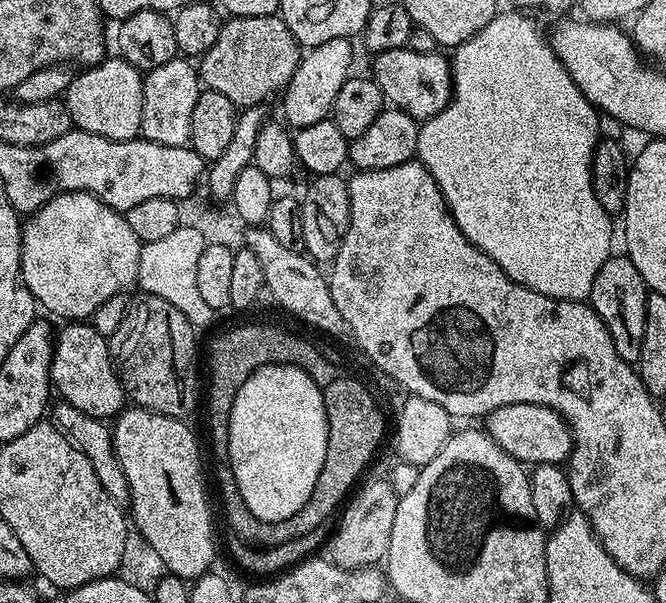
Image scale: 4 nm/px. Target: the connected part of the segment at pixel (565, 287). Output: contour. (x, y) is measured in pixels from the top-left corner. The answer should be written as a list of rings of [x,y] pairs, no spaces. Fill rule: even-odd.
[[[520,10],[507,11],[497,11],[496,17],[486,26],[482,26],[482,30],[478,30],[478,34],[474,34],[474,38],[462,42],[451,53],[451,100],[436,117],[431,117],[420,124],[416,156],[420,163],[426,166],[426,170],[430,170],[430,174],[434,178],[438,190],[444,195],[444,200],[452,211],[454,222],[458,222],[462,234],[466,234],[468,241],[474,246],[478,246],[478,250],[482,250],[491,260],[498,262],[500,269],[511,280],[555,300],[587,301],[591,297],[594,278],[598,274],[598,270],[602,270],[602,266],[613,251],[613,217],[606,210],[602,210],[602,202],[598,202],[592,185],[592,151],[602,136],[600,133],[601,117],[598,115],[598,109],[582,94],[582,90],[578,90],[578,86],[574,82],[574,78],[570,78],[566,66],[562,66],[562,62],[554,54],[545,33],[543,36],[536,29],[536,24],[532,21],[535,19]]]

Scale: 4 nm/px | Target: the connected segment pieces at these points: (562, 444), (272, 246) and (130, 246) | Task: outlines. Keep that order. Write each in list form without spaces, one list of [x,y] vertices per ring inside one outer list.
[[[507,404],[487,413],[486,420],[488,437],[498,442],[498,446],[502,446],[506,454],[510,454],[525,466],[563,465],[572,452],[572,431],[552,408],[537,404]]]
[[[252,226],[247,229],[248,231],[248,240],[246,240],[246,246],[254,253],[254,255],[258,258],[258,262],[262,262],[262,274],[264,275],[264,286],[265,289],[270,293],[272,291],[272,296],[277,300],[278,303],[281,304],[282,307],[285,308],[286,311],[289,312],[292,316],[297,316],[298,319],[301,320],[304,324],[309,324],[312,328],[317,328],[320,332],[344,332],[346,325],[344,323],[344,319],[342,318],[342,314],[338,314],[338,306],[334,306],[334,298],[330,298],[330,290],[328,289],[328,281],[326,279],[325,273],[320,273],[321,270],[303,251],[297,250],[295,248],[287,248],[286,246],[282,246],[282,242],[278,242],[278,238],[274,238],[274,234],[270,234],[267,230],[267,227],[264,226]]]
[[[63,192],[54,198],[50,198],[50,202],[46,202],[37,212],[31,213],[23,221],[20,246],[20,276],[24,279],[24,285],[30,290],[30,294],[43,311],[45,308],[46,311],[53,312],[56,316],[61,316],[61,321],[64,322],[80,322],[85,318],[90,318],[98,310],[98,306],[102,306],[102,302],[127,293],[129,291],[127,288],[136,284],[138,258],[142,247],[138,234],[134,234],[134,230],[130,230],[130,222],[125,213],[114,211],[110,206],[106,206],[106,202],[102,202],[89,192]]]

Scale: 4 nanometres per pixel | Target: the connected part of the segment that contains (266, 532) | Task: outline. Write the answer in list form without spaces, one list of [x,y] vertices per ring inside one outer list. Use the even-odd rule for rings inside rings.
[[[338,376],[334,382],[326,384],[322,391],[327,414],[326,459],[306,505],[298,514],[292,515],[289,519],[283,519],[282,522],[264,522],[251,514],[250,508],[242,502],[233,468],[228,462],[229,428],[224,430],[224,436],[216,436],[216,432],[208,436],[214,458],[214,474],[218,482],[226,522],[231,530],[229,533],[233,537],[248,545],[269,546],[303,536],[319,529],[312,524],[312,520],[316,520],[316,523],[323,527],[328,522],[327,519],[332,514],[335,515],[339,506],[359,483],[362,472],[384,436],[384,414],[371,392],[356,378]],[[304,520],[308,520],[308,524],[304,524]]]

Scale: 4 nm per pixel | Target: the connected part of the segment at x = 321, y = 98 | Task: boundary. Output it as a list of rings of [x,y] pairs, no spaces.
[[[332,38],[321,46],[307,49],[295,68],[290,82],[282,93],[283,121],[291,128],[305,128],[315,122],[329,119],[334,99],[352,74],[353,41],[350,38]]]

